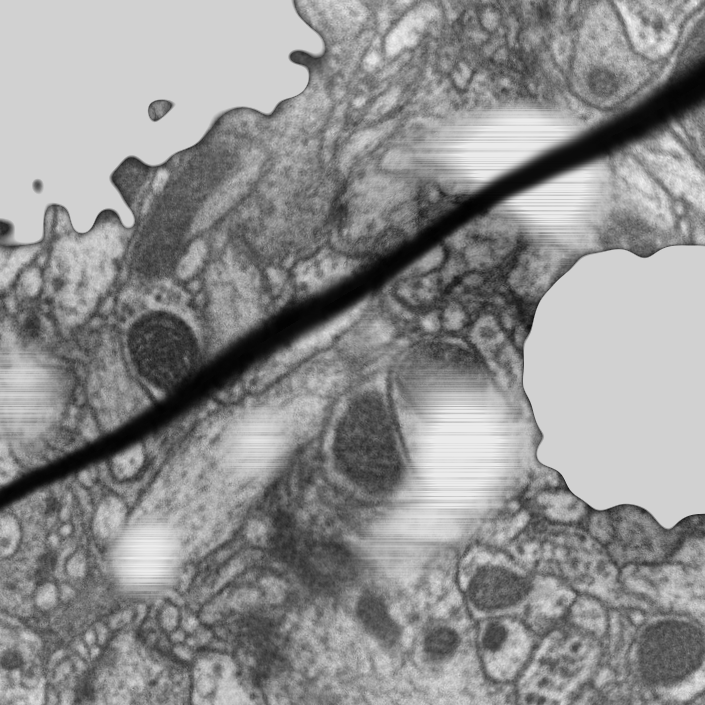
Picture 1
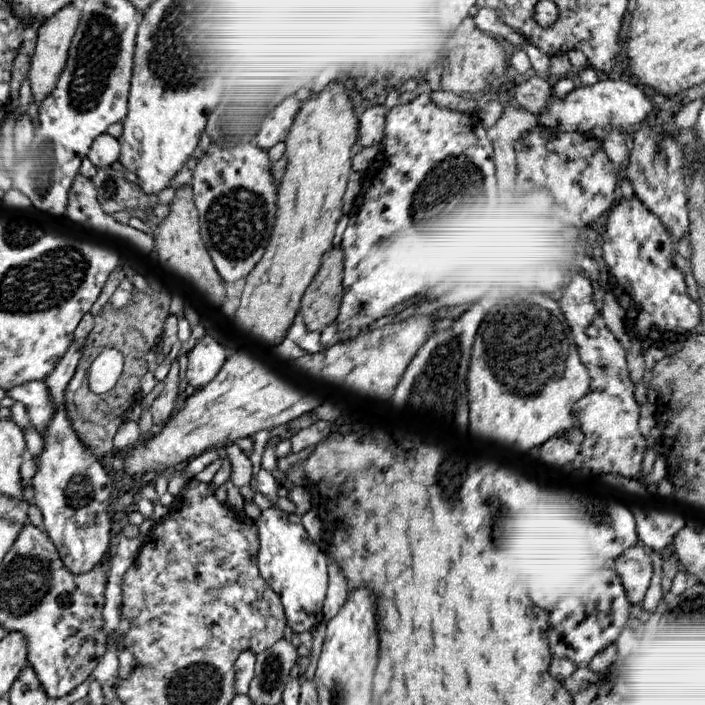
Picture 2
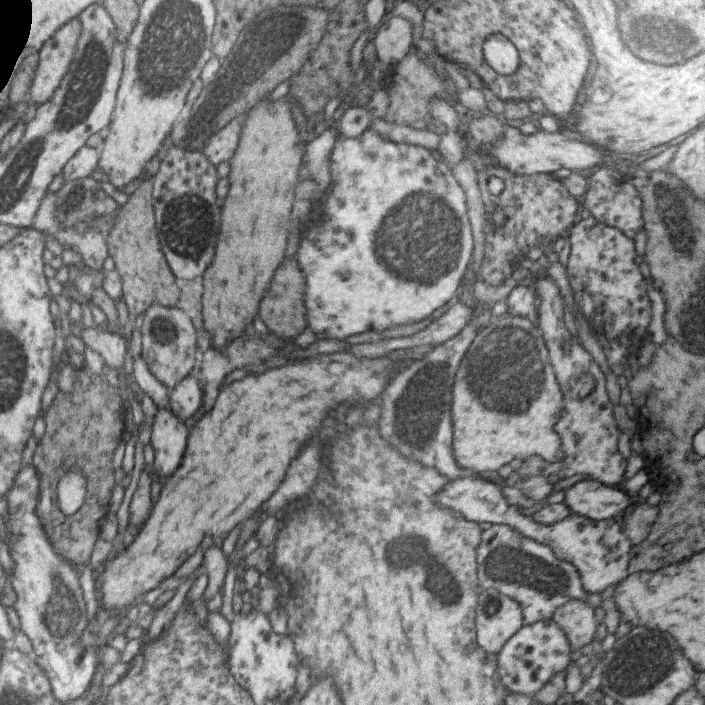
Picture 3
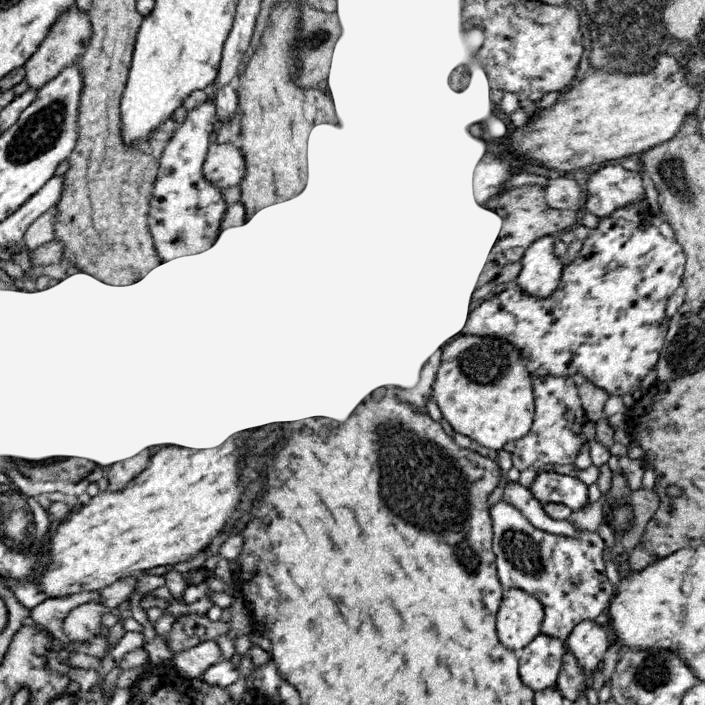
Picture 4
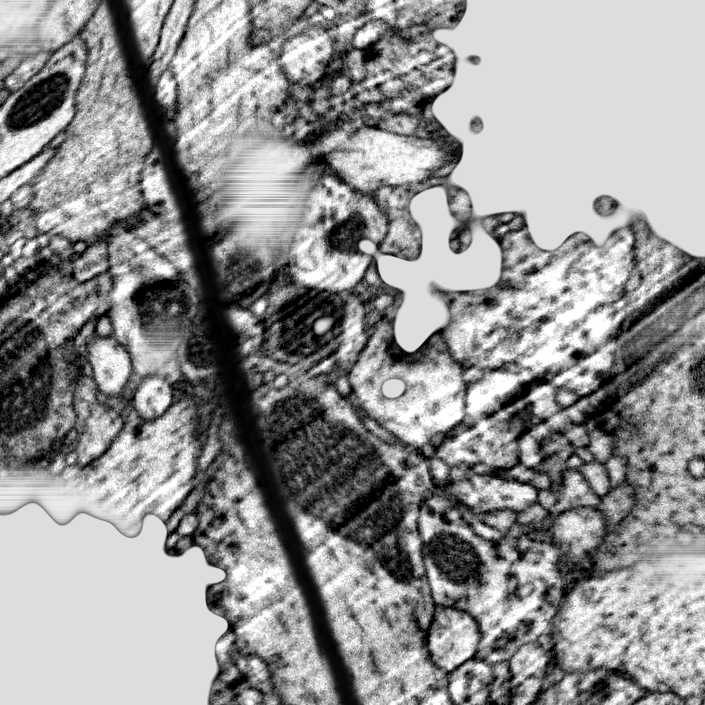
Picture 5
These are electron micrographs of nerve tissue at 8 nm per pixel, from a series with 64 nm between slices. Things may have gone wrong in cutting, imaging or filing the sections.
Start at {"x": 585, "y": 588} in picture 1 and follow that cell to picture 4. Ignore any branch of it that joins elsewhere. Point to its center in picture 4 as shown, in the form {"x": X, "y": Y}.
{"x": 524, "y": 499}

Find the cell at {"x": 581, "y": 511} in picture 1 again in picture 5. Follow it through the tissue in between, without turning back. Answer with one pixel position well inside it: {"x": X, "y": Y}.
{"x": 483, "y": 493}

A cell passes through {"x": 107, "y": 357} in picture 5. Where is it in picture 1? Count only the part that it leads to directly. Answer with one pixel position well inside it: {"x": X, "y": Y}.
{"x": 110, "y": 517}

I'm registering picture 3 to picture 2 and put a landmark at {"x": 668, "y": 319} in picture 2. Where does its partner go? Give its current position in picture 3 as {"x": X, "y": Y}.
{"x": 632, "y": 318}

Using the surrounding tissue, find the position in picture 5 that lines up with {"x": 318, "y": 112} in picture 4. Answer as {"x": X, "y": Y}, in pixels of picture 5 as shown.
{"x": 259, "y": 74}

